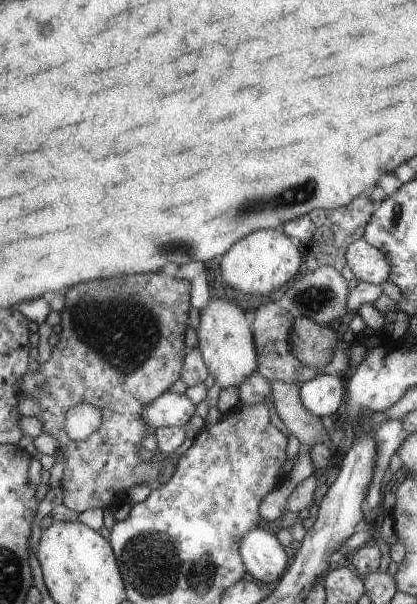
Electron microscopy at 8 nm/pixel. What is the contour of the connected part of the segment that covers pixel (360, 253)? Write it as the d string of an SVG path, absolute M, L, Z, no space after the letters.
M363 238L355 241L346 250L346 264L359 281L373 284L383 284L392 272L389 256L379 250L379 247L365 242Z

